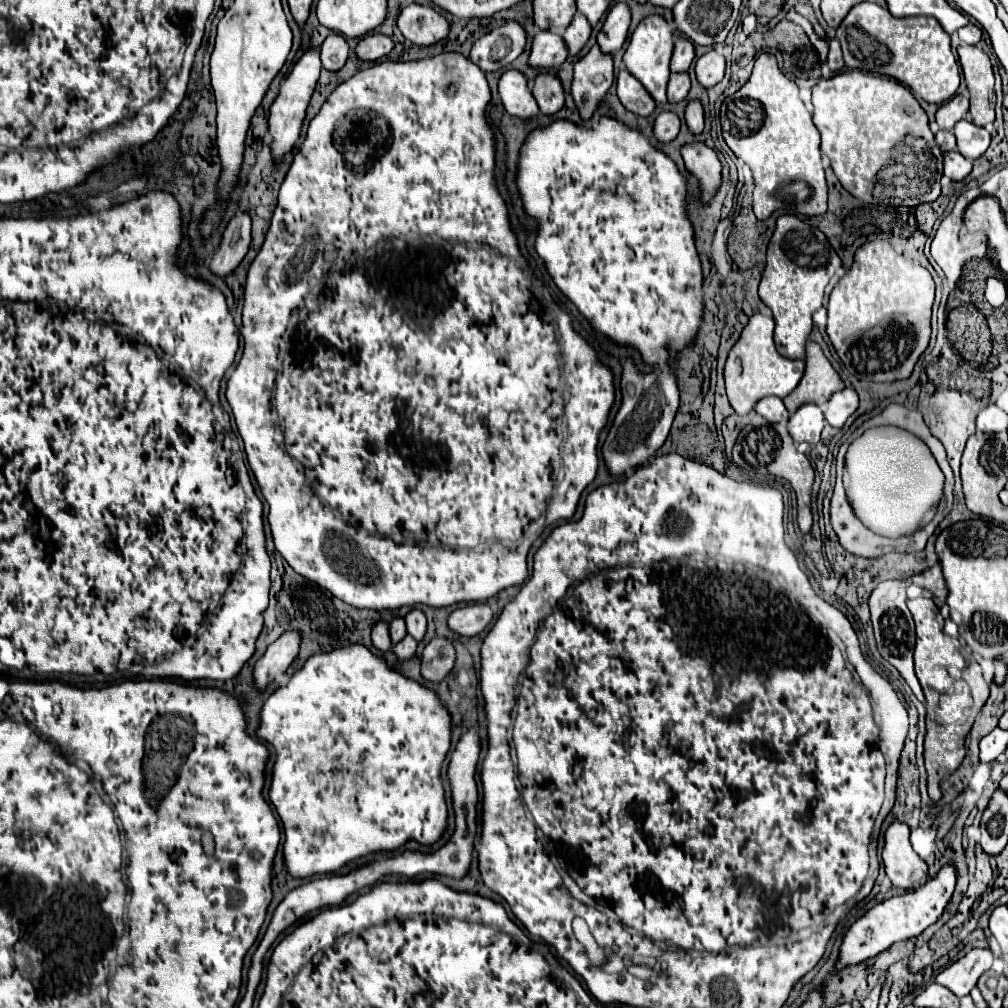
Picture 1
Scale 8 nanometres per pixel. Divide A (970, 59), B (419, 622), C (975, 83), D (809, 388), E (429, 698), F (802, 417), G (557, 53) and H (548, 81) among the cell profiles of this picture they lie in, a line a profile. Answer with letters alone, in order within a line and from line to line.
A C
B
D
E
F
G
H

